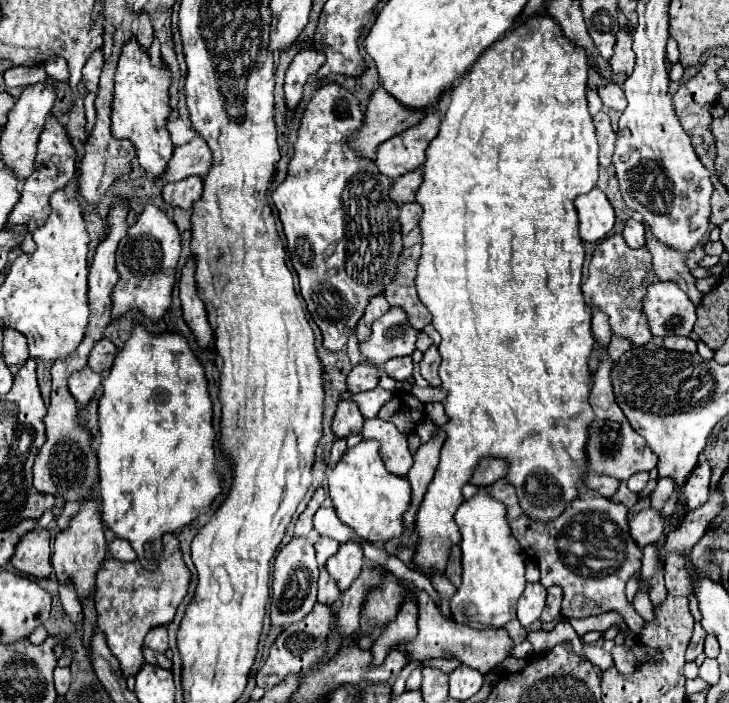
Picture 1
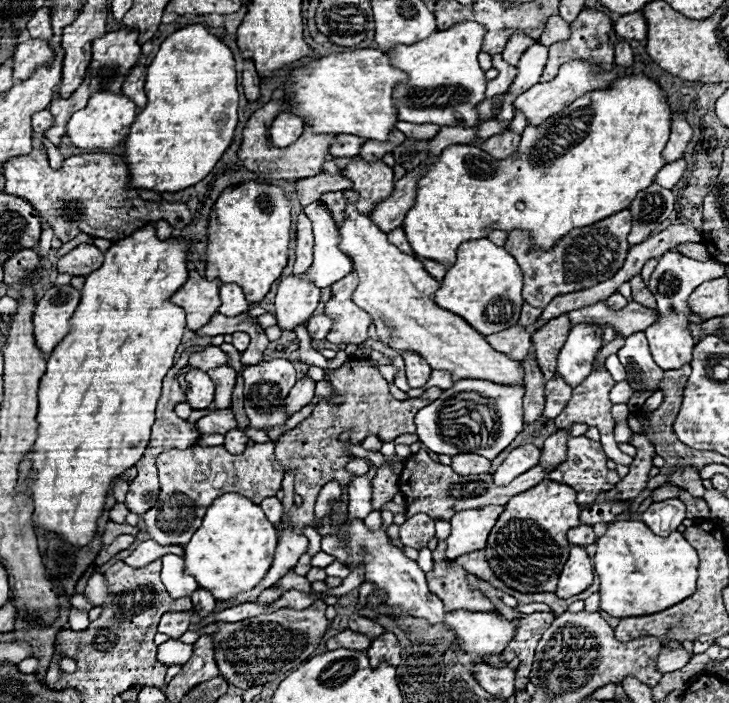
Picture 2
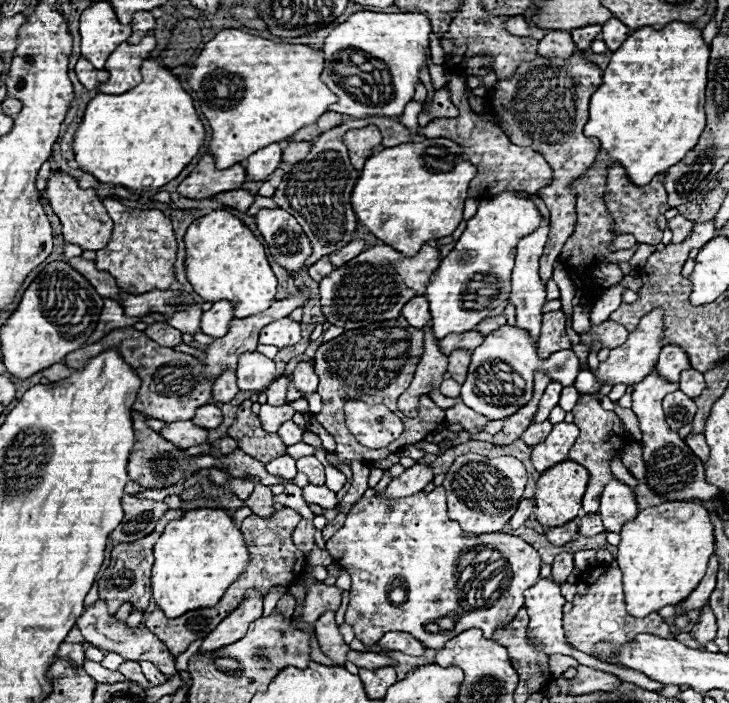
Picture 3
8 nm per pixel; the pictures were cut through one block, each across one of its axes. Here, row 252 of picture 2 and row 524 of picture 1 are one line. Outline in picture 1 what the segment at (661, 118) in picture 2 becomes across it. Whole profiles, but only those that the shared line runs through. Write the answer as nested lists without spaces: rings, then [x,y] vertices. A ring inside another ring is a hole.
[[[534,14],[530,16],[526,22],[518,24],[516,28],[512,28],[510,32],[506,32],[506,36],[498,42],[494,42],[482,56],[478,56],[478,60],[472,64],[472,68],[466,72],[466,76],[454,86],[450,98],[450,108],[446,110],[446,114],[442,116],[440,120],[440,132],[438,136],[434,138],[434,142],[430,142],[428,150],[426,150],[426,162],[424,162],[424,182],[422,186],[418,188],[418,194],[416,194],[416,202],[424,208],[424,214],[420,218],[420,232],[422,232],[422,256],[420,256],[420,262],[418,262],[418,274],[416,274],[416,290],[418,290],[418,298],[420,302],[428,308],[428,312],[432,314],[432,326],[440,332],[442,336],[442,342],[440,342],[440,356],[442,356],[442,364],[440,364],[440,380],[442,380],[442,388],[448,392],[448,396],[444,398],[444,408],[446,408],[446,414],[450,416],[450,422],[446,426],[442,426],[442,430],[446,432],[446,442],[442,446],[442,452],[440,452],[440,464],[436,468],[436,474],[428,486],[428,492],[420,504],[420,510],[416,514],[416,532],[418,532],[418,542],[416,542],[416,556],[414,556],[414,564],[422,570],[424,576],[428,576],[428,570],[430,568],[438,568],[444,572],[446,568],[446,562],[448,562],[448,552],[450,552],[450,546],[460,542],[460,532],[458,532],[458,526],[454,522],[454,512],[458,510],[458,506],[462,504],[462,486],[468,484],[470,480],[470,474],[474,472],[476,464],[484,458],[484,456],[492,456],[492,458],[504,458],[510,462],[510,472],[508,472],[508,482],[514,484],[516,492],[518,492],[518,500],[520,500],[520,506],[522,510],[530,516],[530,518],[536,518],[536,520],[554,520],[556,516],[560,516],[566,508],[566,504],[570,504],[570,500],[574,500],[578,496],[578,484],[584,480],[584,474],[588,472],[588,462],[586,462],[586,438],[588,438],[588,422],[594,420],[594,412],[590,408],[590,402],[588,402],[588,394],[590,394],[590,388],[592,388],[592,380],[590,380],[590,368],[588,368],[588,358],[590,358],[590,352],[594,348],[594,336],[592,336],[592,328],[590,328],[590,312],[586,308],[586,302],[584,302],[584,296],[582,296],[582,290],[580,290],[580,278],[582,278],[582,264],[584,264],[584,244],[578,236],[578,216],[576,216],[576,208],[574,208],[574,198],[580,196],[580,194],[586,194],[590,192],[594,186],[596,186],[596,180],[598,180],[598,142],[596,142],[596,130],[594,130],[594,124],[592,124],[592,116],[588,112],[588,106],[586,106],[586,78],[588,78],[588,58],[586,58],[586,52],[584,48],[578,48],[574,42],[568,42],[570,44],[570,50],[564,48],[564,44],[560,40],[568,40],[562,32],[562,28],[558,28],[558,22],[550,16],[550,14]]]

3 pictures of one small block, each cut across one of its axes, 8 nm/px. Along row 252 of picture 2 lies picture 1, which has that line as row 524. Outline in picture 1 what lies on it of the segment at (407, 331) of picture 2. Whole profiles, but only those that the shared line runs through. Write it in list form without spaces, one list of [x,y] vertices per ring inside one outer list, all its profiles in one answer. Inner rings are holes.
[[[362,440],[358,446],[346,450],[340,462],[328,472],[328,494],[344,524],[348,524],[362,540],[384,544],[402,536],[402,518],[410,508],[412,488],[406,478],[386,472],[378,446],[380,444],[376,440]]]

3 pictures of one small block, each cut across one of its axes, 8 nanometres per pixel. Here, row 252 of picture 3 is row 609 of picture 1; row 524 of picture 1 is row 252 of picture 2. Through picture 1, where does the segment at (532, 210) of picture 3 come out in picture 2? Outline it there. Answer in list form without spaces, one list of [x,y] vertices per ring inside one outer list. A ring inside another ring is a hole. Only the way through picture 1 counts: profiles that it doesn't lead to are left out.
[[[488,238],[468,240],[458,248],[456,264],[446,272],[440,290],[436,292],[436,304],[448,312],[464,318],[480,334],[494,334],[514,326],[520,318],[522,306],[522,270],[514,256],[504,248],[492,244]]]

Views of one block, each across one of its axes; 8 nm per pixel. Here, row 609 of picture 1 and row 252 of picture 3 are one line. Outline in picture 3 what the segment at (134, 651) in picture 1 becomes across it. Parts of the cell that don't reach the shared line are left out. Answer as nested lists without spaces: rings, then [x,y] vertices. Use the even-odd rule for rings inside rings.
[[[106,198],[104,206],[114,220],[114,232],[110,242],[96,252],[96,268],[110,272],[118,286],[130,294],[170,288],[176,282],[174,262],[178,250],[172,222],[160,210],[128,208],[118,198]]]

